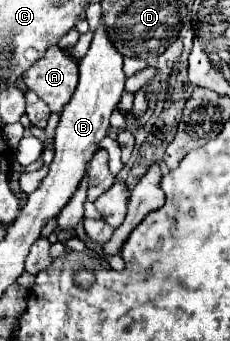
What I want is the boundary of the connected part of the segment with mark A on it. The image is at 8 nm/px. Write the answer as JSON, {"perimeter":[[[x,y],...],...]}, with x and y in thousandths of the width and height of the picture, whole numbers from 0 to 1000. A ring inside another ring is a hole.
{"perimeter":[[[222,135],[109,217],[100,240],[143,264],[222,328],[265,328],[335,258],[335,176],[257,135]]]}

